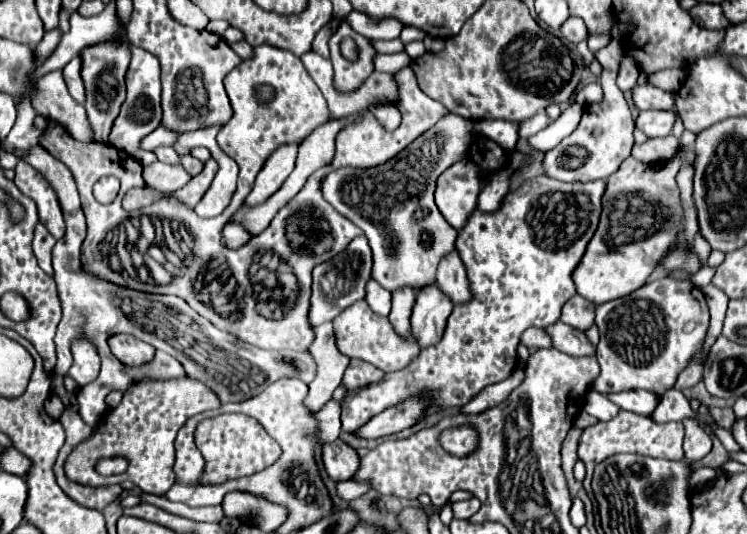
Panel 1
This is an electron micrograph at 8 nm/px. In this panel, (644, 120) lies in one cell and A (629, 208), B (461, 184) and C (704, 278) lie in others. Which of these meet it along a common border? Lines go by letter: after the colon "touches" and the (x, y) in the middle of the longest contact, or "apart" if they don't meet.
A: apart
B: apart
C: apart

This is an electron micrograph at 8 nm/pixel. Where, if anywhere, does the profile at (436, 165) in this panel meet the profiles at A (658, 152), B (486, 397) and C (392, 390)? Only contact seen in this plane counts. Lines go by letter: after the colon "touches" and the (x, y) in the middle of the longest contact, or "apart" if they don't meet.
A: apart
B: apart
C: touches (455, 239)

